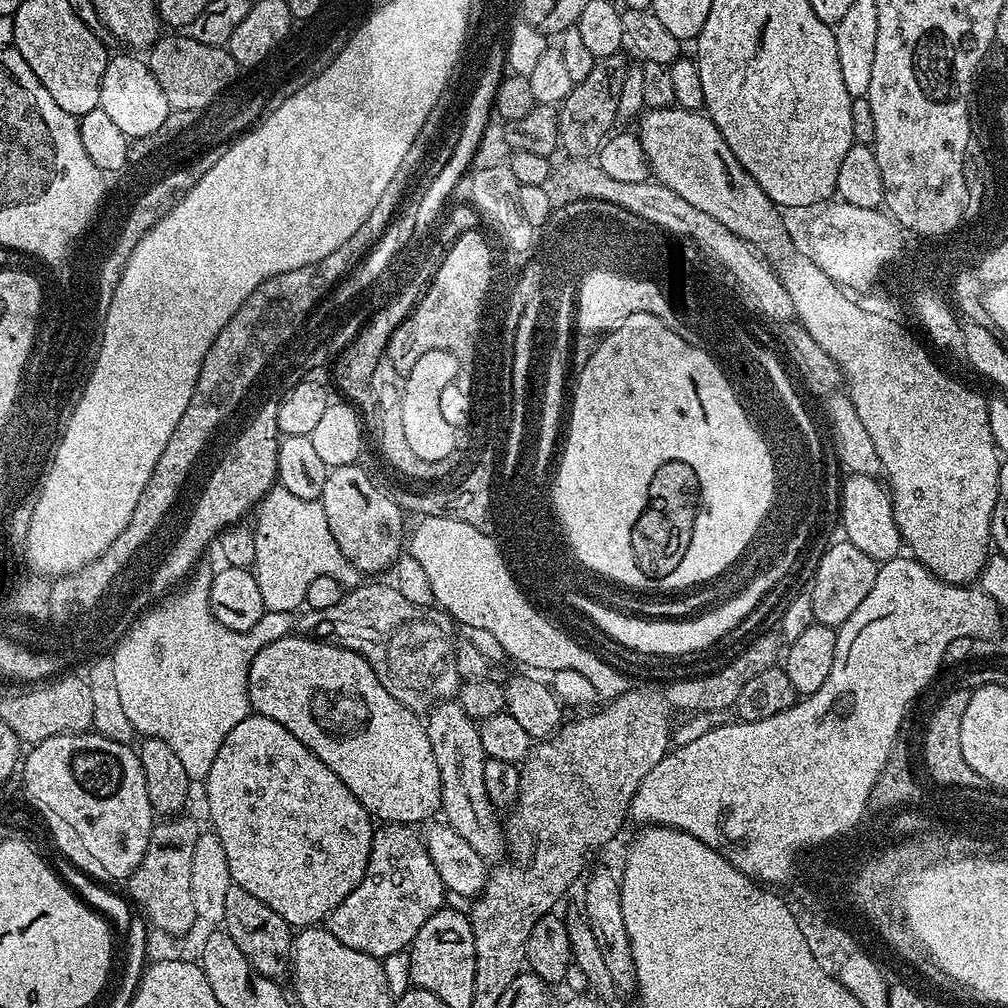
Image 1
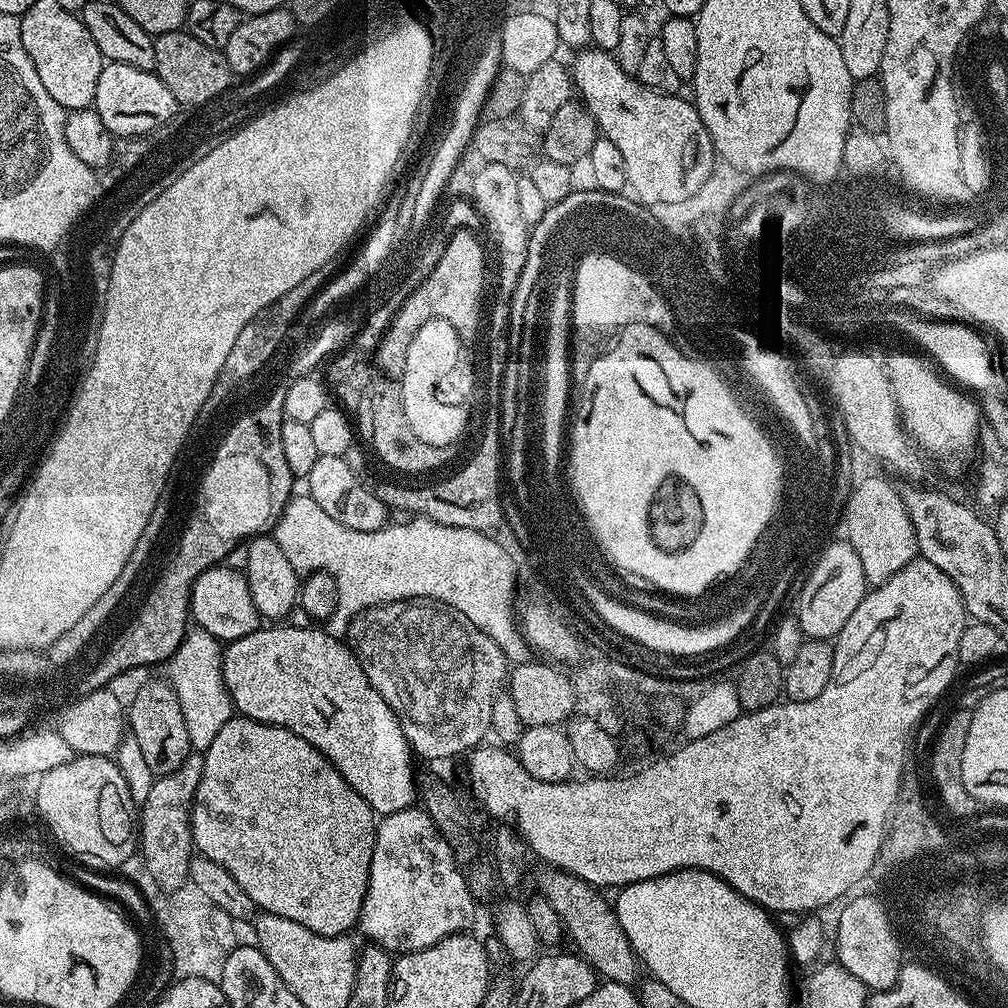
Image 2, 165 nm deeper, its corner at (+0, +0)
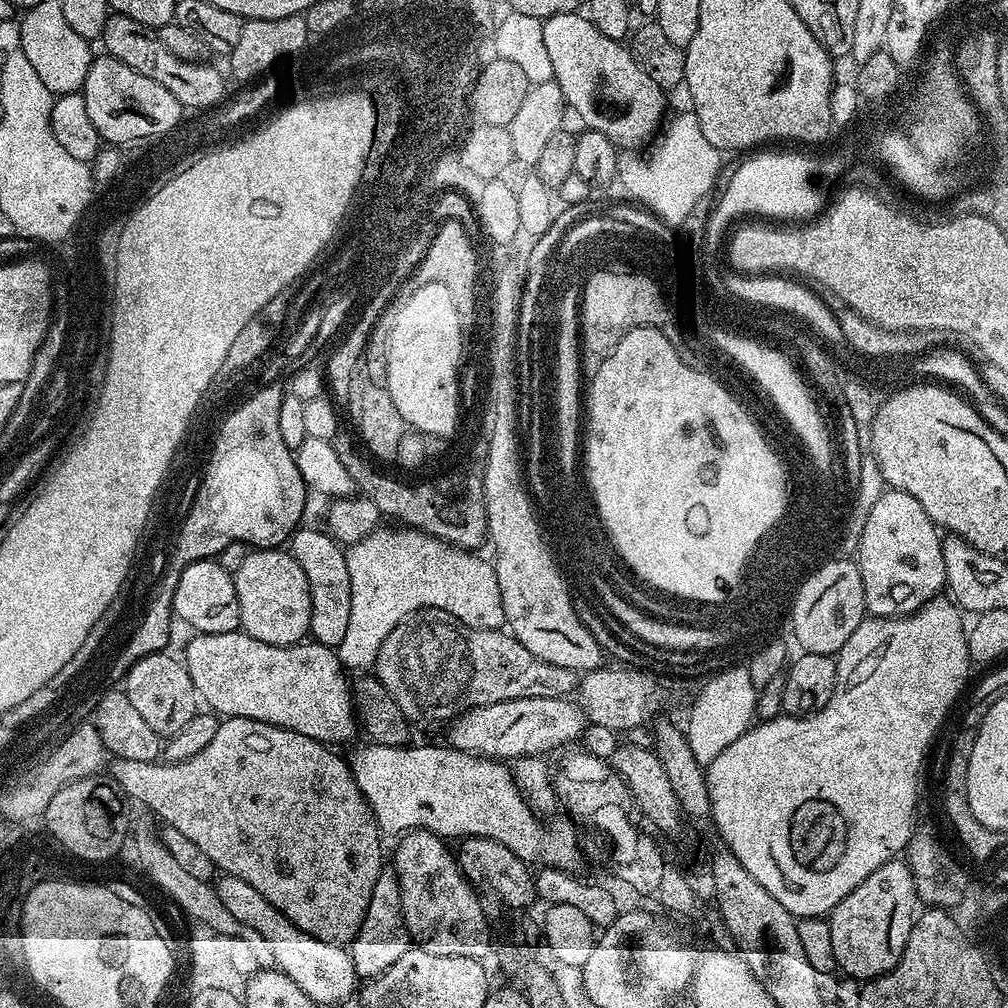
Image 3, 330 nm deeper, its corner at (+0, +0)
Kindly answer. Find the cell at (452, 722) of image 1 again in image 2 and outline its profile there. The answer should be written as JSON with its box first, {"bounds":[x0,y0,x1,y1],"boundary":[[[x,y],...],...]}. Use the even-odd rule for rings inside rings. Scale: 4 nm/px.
{"bounds":[536,868,642,985],"boundary":[[[561,868],[544,871],[548,872],[542,873],[536,880],[537,886],[540,887],[537,888],[539,895],[550,901],[554,910],[558,910],[558,918],[564,923],[567,939],[572,939],[572,944],[576,947],[573,949],[583,956],[588,965],[605,981],[635,985],[635,980],[641,979],[642,965],[618,922],[615,907],[609,901],[608,904],[604,901],[605,893]]]}

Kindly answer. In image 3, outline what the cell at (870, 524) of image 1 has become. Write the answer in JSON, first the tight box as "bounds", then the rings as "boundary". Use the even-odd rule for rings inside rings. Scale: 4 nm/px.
{"bounds":[858,490,946,618],"boundary":[[[886,490],[870,506],[866,526],[858,537],[858,563],[862,574],[862,590],[867,615],[872,618],[908,616],[922,605],[937,599],[946,588],[946,562],[942,558],[942,536],[938,526],[922,510],[918,498],[895,490]]]}

